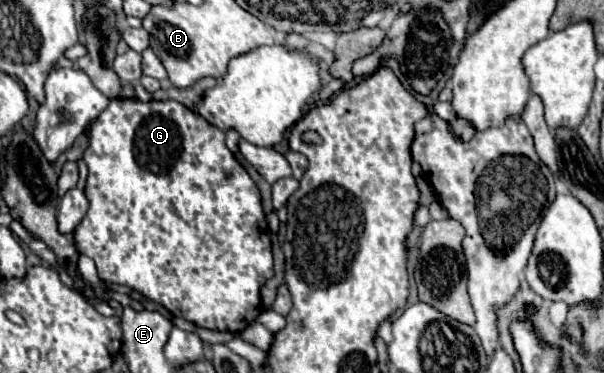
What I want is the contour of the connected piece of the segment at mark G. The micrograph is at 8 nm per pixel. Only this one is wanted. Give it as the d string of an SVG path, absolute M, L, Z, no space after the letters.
M115 99L107 109L99 113L95 123L89 129L89 147L83 155L89 167L89 179L85 187L85 195L89 199L89 211L85 221L75 227L75 241L79 253L91 257L97 265L97 273L101 279L117 285L127 285L145 297L161 303L171 315L183 317L197 327L241 333L247 325L251 325L261 311L261 287L267 279L273 277L273 255L271 255L271 237L265 221L265 213L261 207L261 195L253 179L247 171L237 163L233 153L225 145L225 133L213 125L209 125L201 115L195 115L191 109L177 101L149 101L141 103L139 99Z

